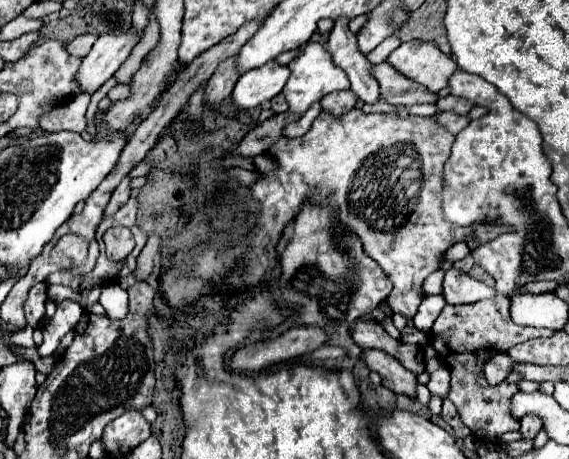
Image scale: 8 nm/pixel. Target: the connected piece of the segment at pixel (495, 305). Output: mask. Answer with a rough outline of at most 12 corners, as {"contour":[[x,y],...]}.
{"contour":[[510,299],[446,305],[432,347],[452,373],[448,399],[472,433],[518,431],[514,383],[476,371],[516,343],[550,337],[510,319]]}

